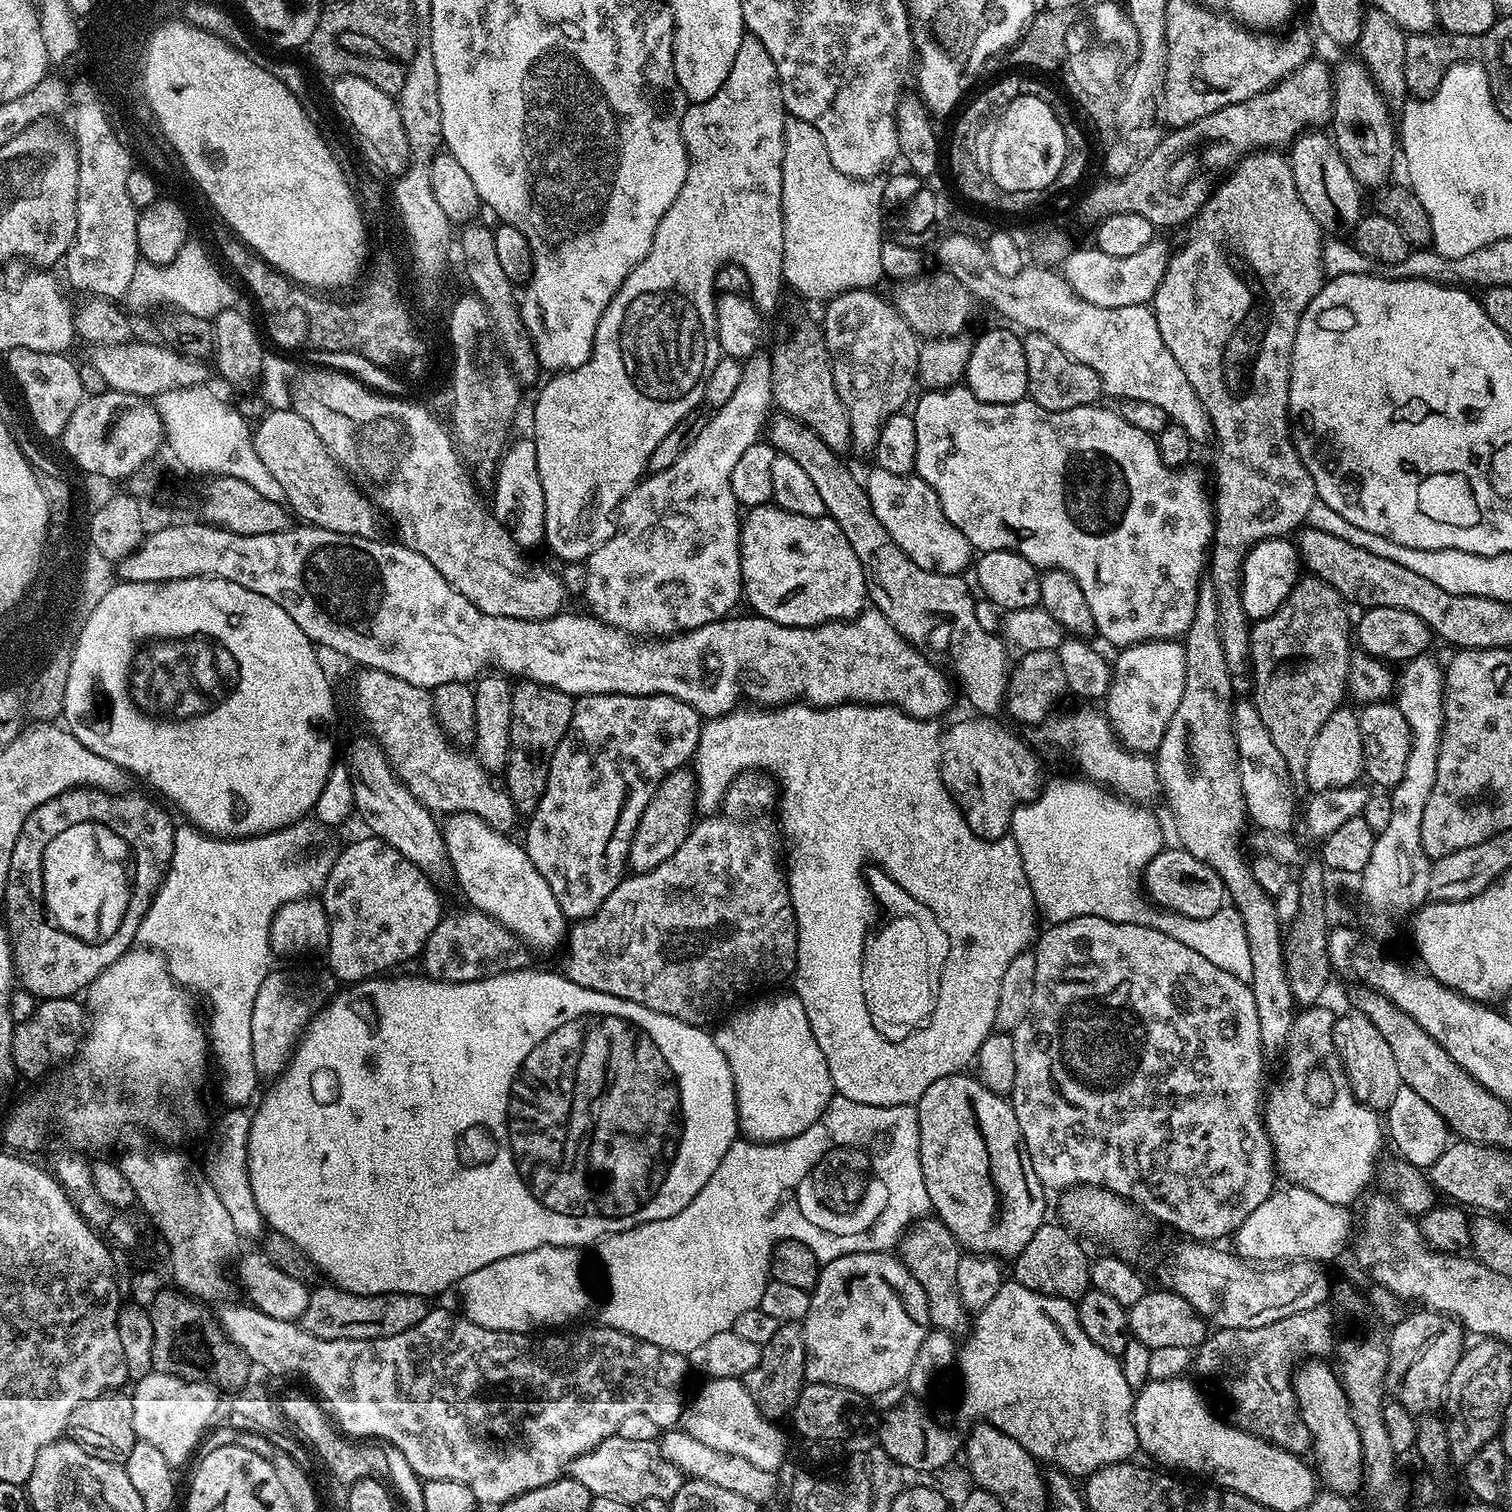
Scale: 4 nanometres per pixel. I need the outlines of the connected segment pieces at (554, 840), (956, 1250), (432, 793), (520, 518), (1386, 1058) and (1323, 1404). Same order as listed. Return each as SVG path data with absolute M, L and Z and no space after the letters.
M598 694L597 696L581 696L578 700L576 713L572 716L572 726L568 730L567 736L560 743L559 750L552 759L552 769L548 775L548 785L542 794L540 804L535 812L531 813L528 824L528 837L522 840L528 850L530 862L546 878L546 886L554 890L554 898L558 898L558 906L562 906L565 917L572 922L583 922L590 916L595 916L596 912L610 898L610 894L625 879L626 869L628 868L628 851L632 845L634 834L640 825L642 814L646 810L648 803L656 794L656 789L672 775L673 772L683 769L684 764L693 759L696 755L696 747L700 741L700 729L702 727L702 717L697 714L686 702L678 702L678 698L669 696L619 696L618 694Z
M938 1218L917 1220L900 1241L898 1255L926 1294L931 1327L949 1334L956 1334L959 1328L967 1329L970 1316L960 1301L958 1284L958 1264L962 1257L962 1249L952 1237L950 1229Z
M365 668L356 680L356 702L368 723L367 731L392 763L403 784L433 814L465 812L482 818L494 830L511 833L518 813L507 787L495 784L475 755L466 753L448 739L437 719L433 693L410 686L394 674Z
M535 439L514 440L507 445L506 451L498 461L494 481L494 493L496 492L494 515L507 528L521 549L529 550L528 548L534 547L535 544L545 543L546 502L542 492L542 478L538 478Z
M1352 1010L1342 1020L1342 1031L1338 1036L1340 1063L1344 1065L1344 1073L1348 1076L1348 1084L1361 1104L1373 1110L1387 1110L1390 1102L1394 1102L1394 1094L1402 1087L1398 1066L1394 1063L1394 1054L1382 1034L1378 1034L1378 1026L1366 1018L1366 1014Z
M1312 1358L1301 1363L1292 1374L1292 1393L1296 1399L1296 1406L1300 1409L1302 1422L1306 1422L1306 1430L1312 1435L1312 1452L1316 1456L1315 1467L1318 1469L1319 1479L1323 1487L1330 1492L1337 1492L1339 1496L1351 1497L1352 1492L1361 1491L1364 1482L1364 1463L1362 1462L1362 1442L1358 1438L1358 1426L1354 1426L1352 1412L1348 1409L1348 1399L1344 1388L1340 1384L1339 1375L1328 1362L1321 1362Z

